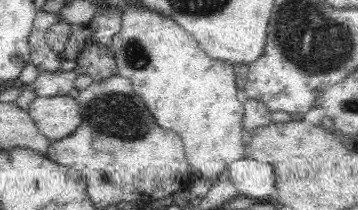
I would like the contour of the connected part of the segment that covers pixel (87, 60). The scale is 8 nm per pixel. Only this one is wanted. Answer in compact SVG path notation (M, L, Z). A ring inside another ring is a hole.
M94 42L86 45L86 49L77 57L77 65L93 80L106 79L118 74L116 62L110 54L109 48L98 48Z

